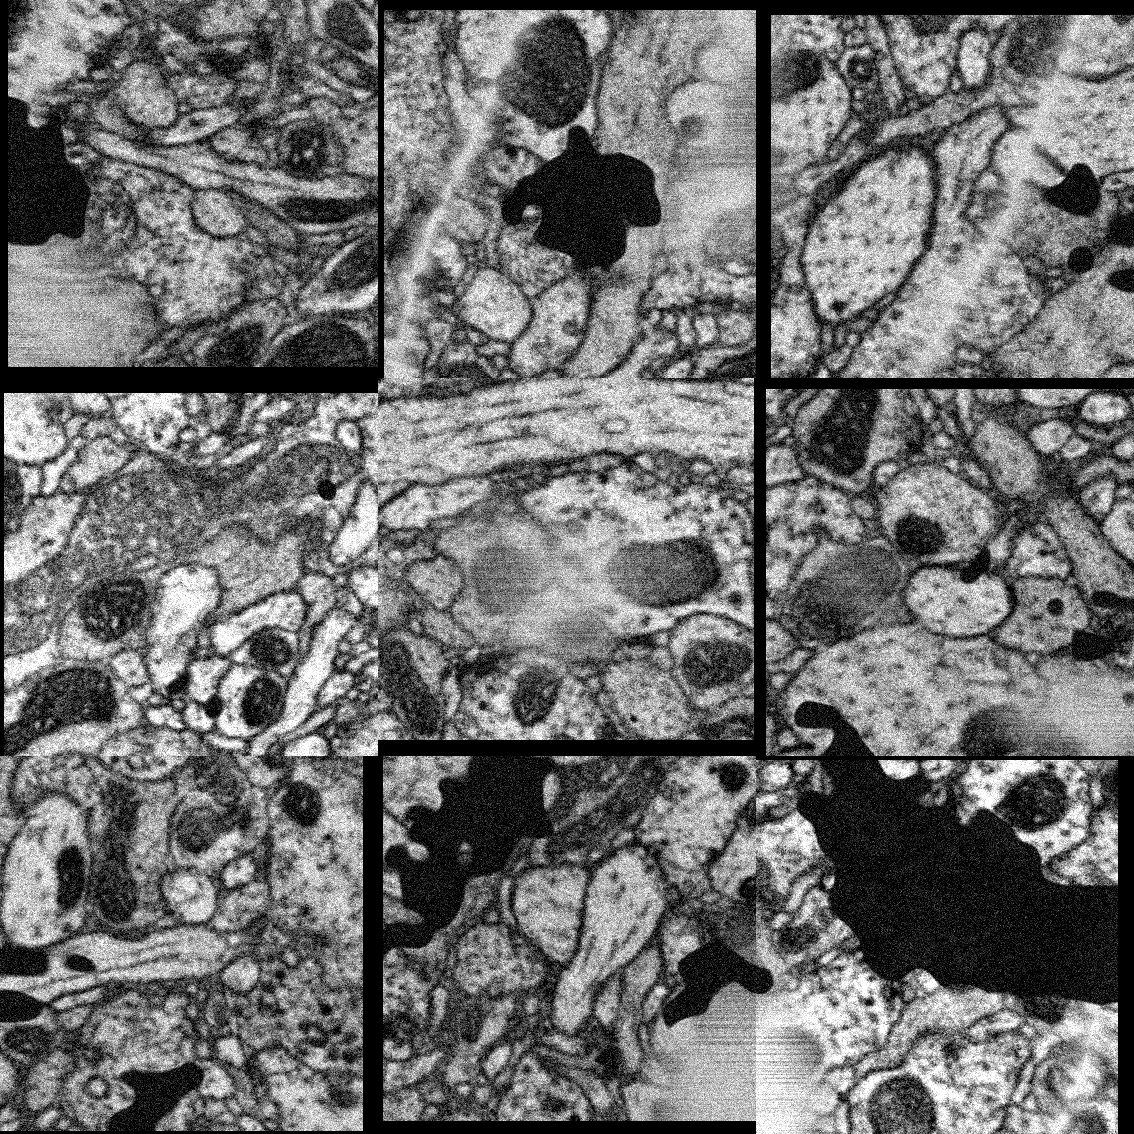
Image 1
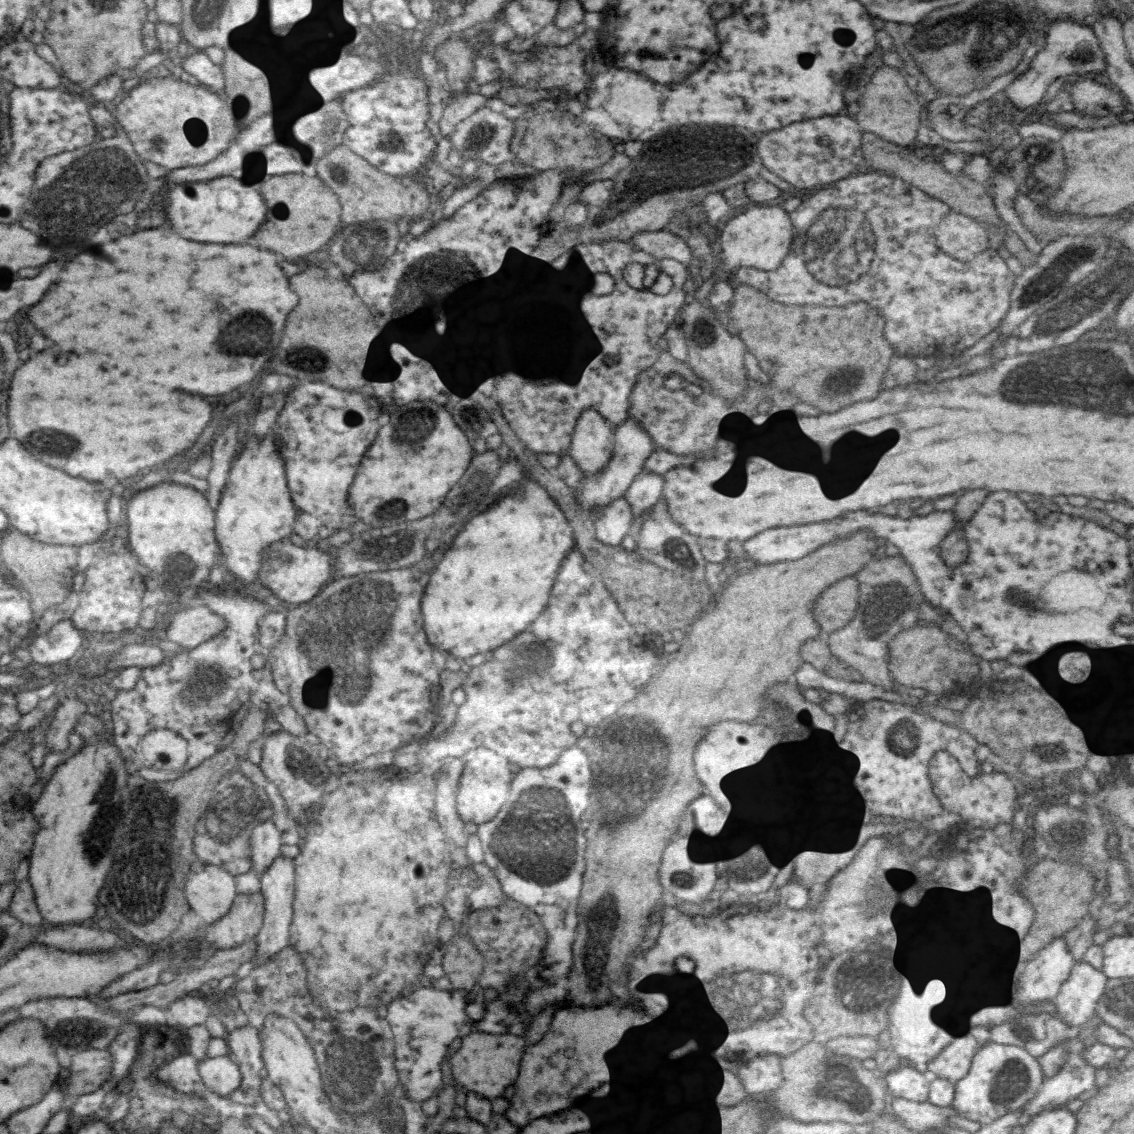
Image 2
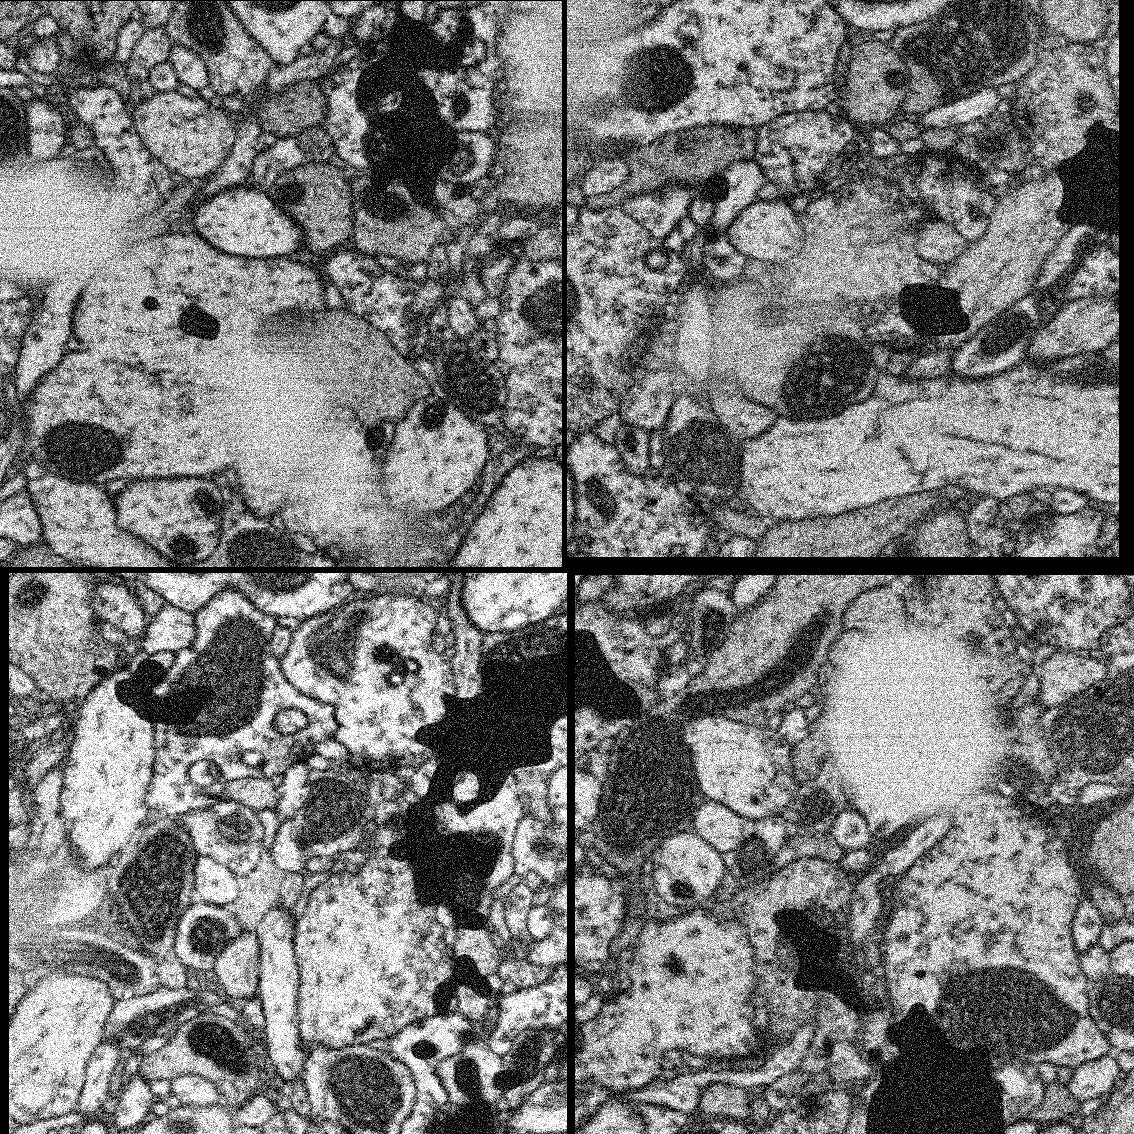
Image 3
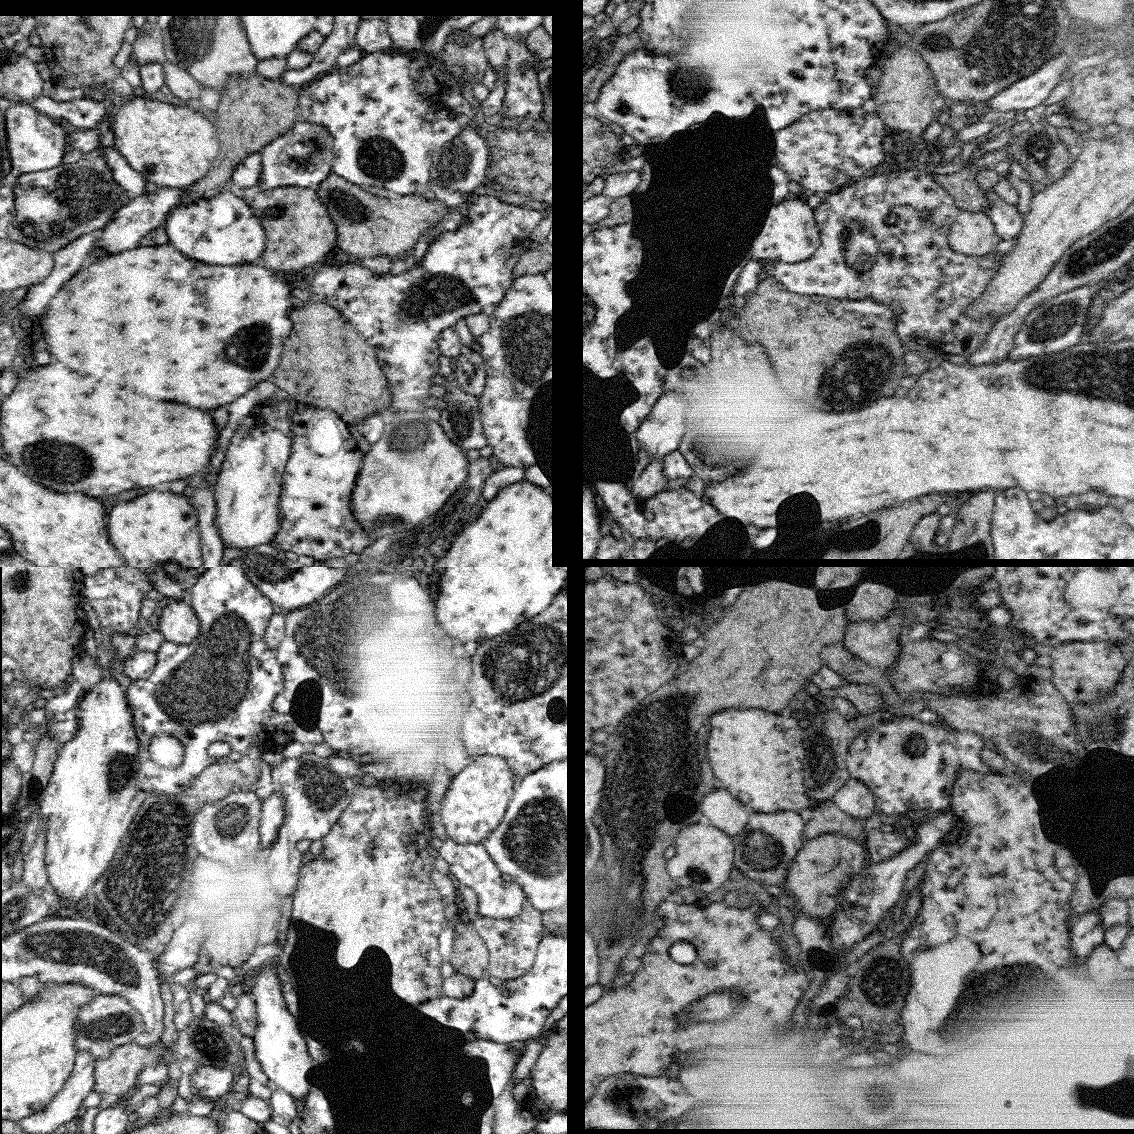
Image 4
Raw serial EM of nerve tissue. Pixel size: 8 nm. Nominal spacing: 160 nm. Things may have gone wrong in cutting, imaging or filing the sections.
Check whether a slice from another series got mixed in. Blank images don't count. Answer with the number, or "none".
none

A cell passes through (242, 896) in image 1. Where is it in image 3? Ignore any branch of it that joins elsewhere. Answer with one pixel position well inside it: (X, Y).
(238, 967)

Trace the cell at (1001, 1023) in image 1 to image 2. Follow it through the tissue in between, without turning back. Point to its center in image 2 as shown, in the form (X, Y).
(662, 244)

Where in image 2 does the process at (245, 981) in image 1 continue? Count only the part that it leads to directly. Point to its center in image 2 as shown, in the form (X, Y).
(278, 884)

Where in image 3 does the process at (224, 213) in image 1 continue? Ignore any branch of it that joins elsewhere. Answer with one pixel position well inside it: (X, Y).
(939, 243)

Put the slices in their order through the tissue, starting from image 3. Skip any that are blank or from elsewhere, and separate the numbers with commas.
3, 4, 2, 1

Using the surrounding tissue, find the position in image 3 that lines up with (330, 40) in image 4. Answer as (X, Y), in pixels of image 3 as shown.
(340, 25)

